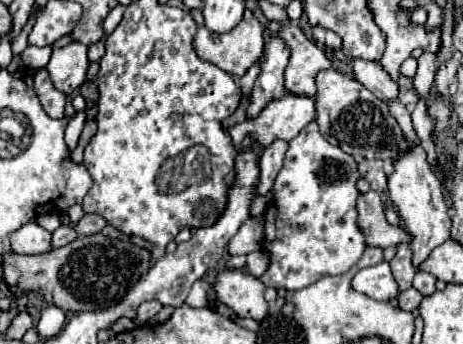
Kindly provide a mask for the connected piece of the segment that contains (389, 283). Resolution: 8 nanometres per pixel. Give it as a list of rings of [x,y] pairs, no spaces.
[[[380,262],[376,266],[368,266],[368,268],[360,270],[354,276],[352,286],[358,292],[362,292],[374,300],[382,300],[382,302],[390,302],[400,294],[388,262]]]

